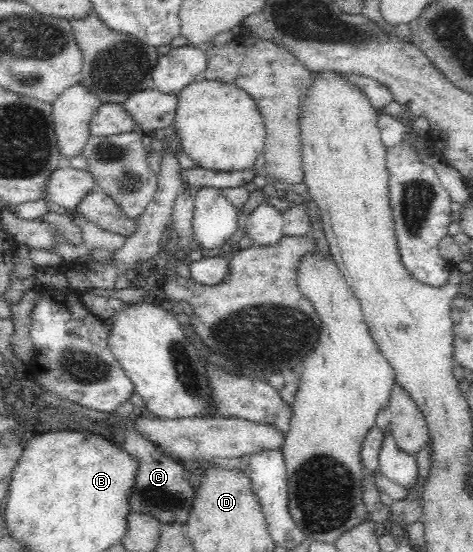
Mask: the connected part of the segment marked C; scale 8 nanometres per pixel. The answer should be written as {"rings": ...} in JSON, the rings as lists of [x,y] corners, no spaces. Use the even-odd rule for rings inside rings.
{"rings":[[[127,426],[125,435],[121,449],[131,455],[137,463],[134,479],[127,495],[129,513],[149,515],[159,521],[161,525],[168,525],[168,523],[185,525],[188,523],[190,511],[192,511],[194,499],[196,499],[196,489],[185,478],[187,471],[184,469],[184,463],[170,458],[158,446]]]}

